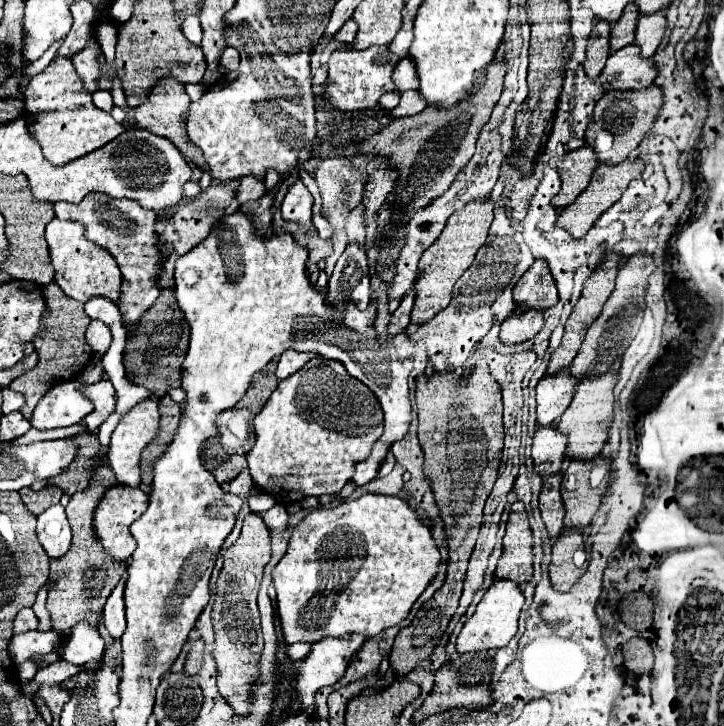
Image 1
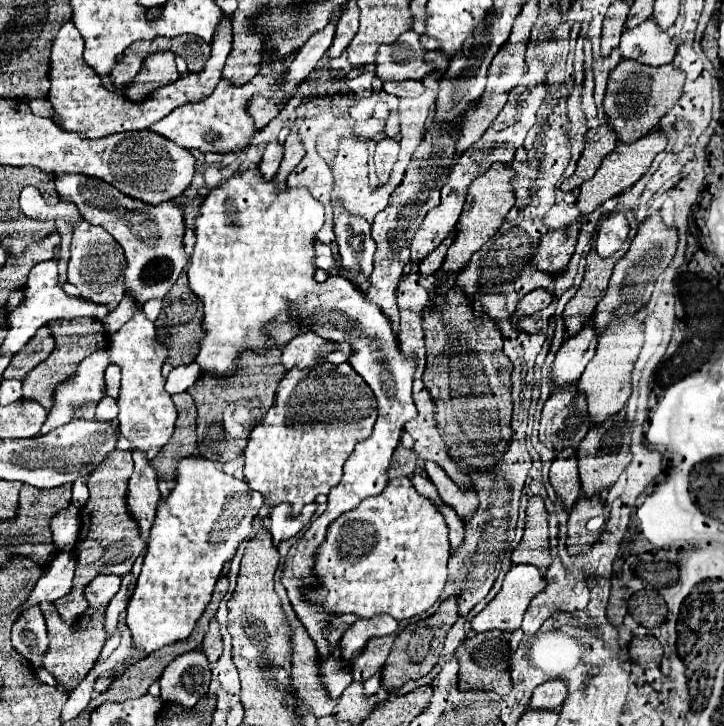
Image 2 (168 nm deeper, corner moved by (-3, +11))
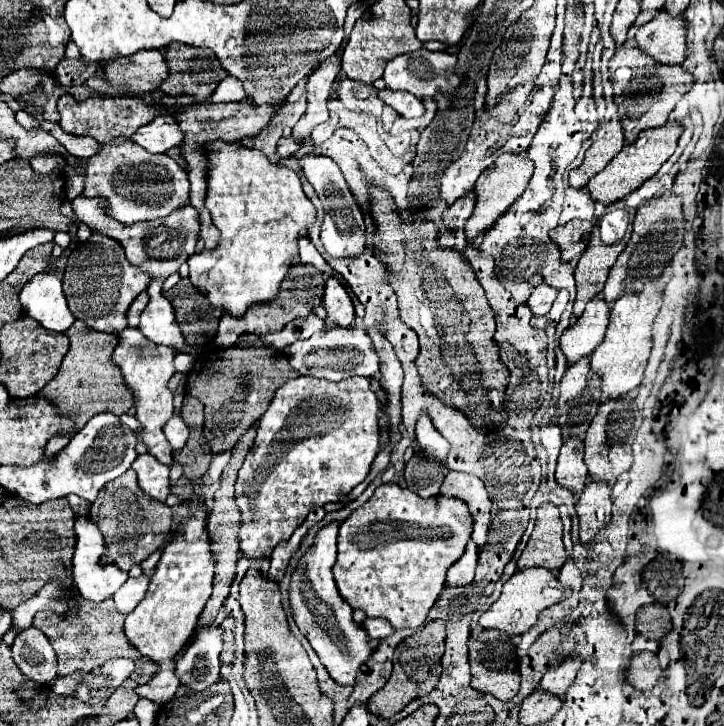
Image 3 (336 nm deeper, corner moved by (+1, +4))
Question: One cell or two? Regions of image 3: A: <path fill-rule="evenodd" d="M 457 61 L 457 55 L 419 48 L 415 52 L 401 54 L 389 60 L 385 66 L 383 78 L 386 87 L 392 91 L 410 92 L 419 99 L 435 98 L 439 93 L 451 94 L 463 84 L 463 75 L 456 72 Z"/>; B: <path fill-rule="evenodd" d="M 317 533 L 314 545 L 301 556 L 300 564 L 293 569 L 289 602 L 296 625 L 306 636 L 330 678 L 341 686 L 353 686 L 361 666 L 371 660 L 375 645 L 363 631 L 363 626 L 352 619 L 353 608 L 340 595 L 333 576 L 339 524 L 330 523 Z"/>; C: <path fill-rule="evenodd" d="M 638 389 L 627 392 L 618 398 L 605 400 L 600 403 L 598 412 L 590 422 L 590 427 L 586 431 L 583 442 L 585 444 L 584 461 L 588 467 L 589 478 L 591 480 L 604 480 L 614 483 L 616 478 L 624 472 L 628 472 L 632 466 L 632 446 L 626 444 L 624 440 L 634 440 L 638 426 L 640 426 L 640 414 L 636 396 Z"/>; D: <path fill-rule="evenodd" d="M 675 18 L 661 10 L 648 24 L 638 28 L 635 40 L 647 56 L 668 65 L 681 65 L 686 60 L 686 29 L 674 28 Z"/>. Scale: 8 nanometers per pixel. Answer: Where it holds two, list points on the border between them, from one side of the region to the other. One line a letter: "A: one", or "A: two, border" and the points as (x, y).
A: one
B: one
C: one
D: one

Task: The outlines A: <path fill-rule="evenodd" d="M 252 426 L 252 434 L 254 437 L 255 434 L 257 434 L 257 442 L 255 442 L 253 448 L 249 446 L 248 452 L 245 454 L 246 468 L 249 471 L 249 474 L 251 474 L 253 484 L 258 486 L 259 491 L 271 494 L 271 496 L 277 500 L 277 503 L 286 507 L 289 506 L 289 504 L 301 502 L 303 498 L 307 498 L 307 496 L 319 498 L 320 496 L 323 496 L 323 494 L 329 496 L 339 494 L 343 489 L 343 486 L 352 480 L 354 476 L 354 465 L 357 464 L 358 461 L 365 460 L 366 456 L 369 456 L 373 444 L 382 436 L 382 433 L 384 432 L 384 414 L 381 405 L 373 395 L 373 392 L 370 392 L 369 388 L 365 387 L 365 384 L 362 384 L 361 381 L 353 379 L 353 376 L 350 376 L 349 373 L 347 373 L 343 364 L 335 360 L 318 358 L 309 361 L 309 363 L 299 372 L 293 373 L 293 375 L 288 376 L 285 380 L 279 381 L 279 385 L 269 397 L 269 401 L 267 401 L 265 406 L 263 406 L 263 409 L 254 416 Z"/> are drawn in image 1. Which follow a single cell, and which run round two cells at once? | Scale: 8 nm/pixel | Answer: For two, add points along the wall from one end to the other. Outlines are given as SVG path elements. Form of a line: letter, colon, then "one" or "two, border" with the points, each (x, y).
A: one

